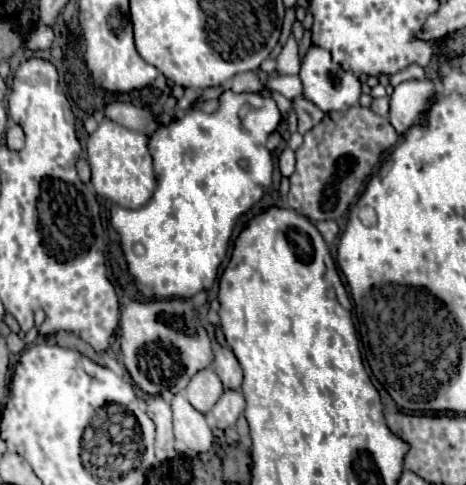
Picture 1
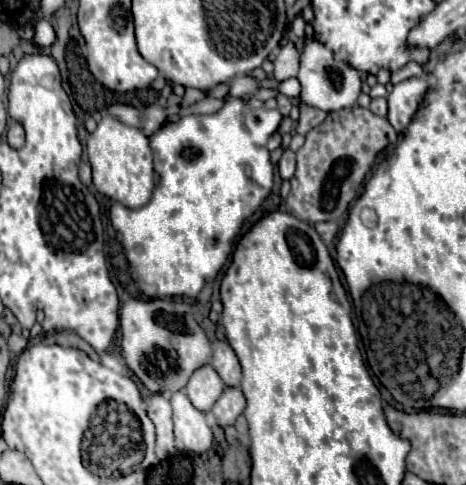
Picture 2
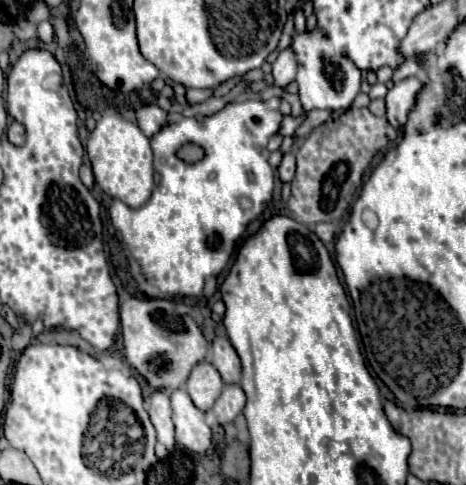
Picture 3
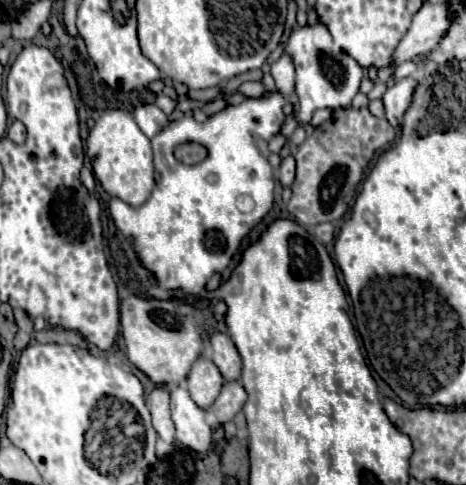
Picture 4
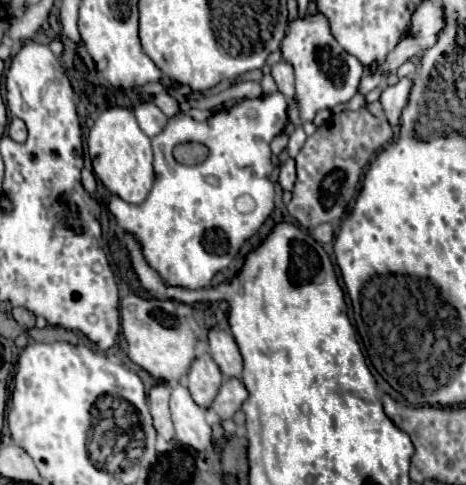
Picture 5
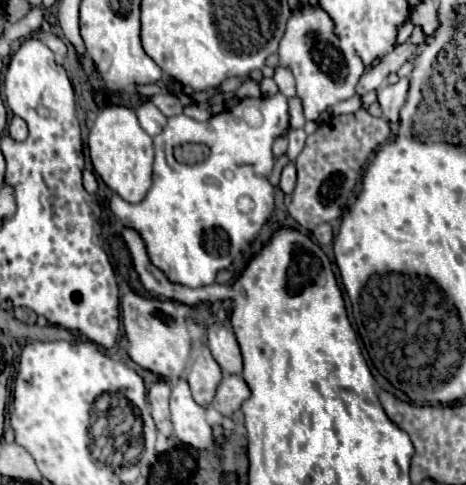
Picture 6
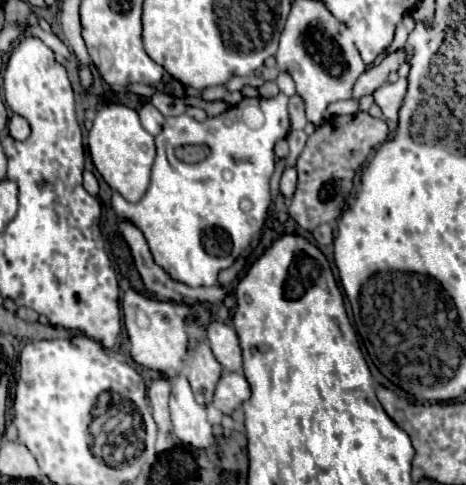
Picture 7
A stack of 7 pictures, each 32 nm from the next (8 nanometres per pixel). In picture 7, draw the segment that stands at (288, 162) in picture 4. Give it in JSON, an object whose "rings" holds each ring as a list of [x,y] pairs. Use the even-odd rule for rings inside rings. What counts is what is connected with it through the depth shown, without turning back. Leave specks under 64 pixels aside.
{"rings":[[[286,168],[284,174],[282,174],[282,180],[280,180],[280,192],[284,196],[292,196],[296,190],[296,168]]]}

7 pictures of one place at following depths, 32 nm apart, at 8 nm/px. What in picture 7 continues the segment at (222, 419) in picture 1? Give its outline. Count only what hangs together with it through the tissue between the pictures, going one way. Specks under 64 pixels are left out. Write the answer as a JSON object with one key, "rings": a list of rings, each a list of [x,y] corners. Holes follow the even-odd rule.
{"rings":[[[224,372],[214,394],[214,406],[222,414],[232,414],[236,408],[242,406],[244,400],[250,398],[250,386],[240,372]]]}

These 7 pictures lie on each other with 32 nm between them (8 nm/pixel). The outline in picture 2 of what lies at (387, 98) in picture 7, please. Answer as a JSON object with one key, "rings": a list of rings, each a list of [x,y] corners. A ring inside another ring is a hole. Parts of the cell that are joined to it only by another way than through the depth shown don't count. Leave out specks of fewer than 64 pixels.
{"rings":[[[410,78],[394,86],[388,96],[388,120],[398,132],[406,130],[406,126],[412,122],[428,90],[430,84],[422,78]]]}

